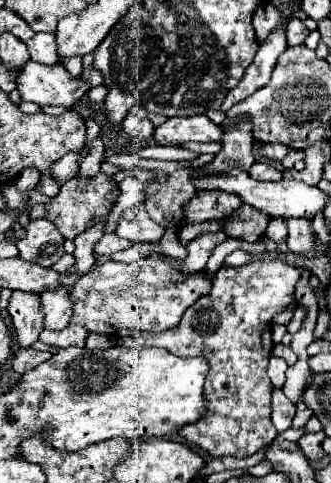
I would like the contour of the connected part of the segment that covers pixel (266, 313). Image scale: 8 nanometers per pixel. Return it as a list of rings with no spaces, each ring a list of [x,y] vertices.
[[[256,260],[236,268],[222,266],[212,278],[212,292],[196,300],[176,328],[136,336],[138,346],[158,346],[176,356],[204,356],[208,360],[210,370],[204,384],[208,410],[194,424],[180,428],[178,434],[214,458],[250,456],[278,436],[270,420],[272,382],[266,376],[274,348],[272,318],[294,302],[298,280],[300,270],[280,260]]]

